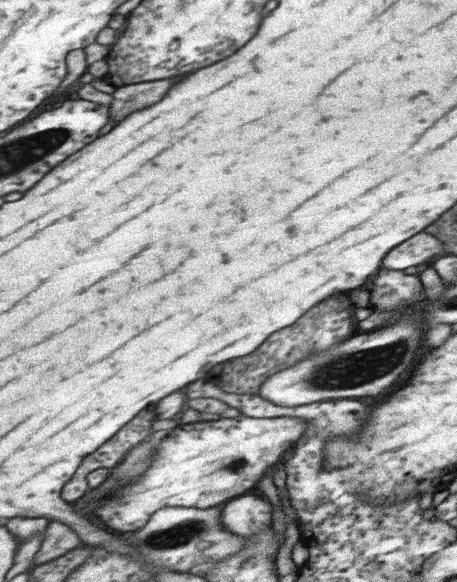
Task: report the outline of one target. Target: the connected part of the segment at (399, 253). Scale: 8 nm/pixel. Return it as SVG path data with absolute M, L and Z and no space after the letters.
M418 232L414 240L406 240L406 244L398 244L398 248L394 248L394 252L390 252L386 260L382 260L382 268L404 270L430 260L438 252L440 252L440 242L430 234Z

